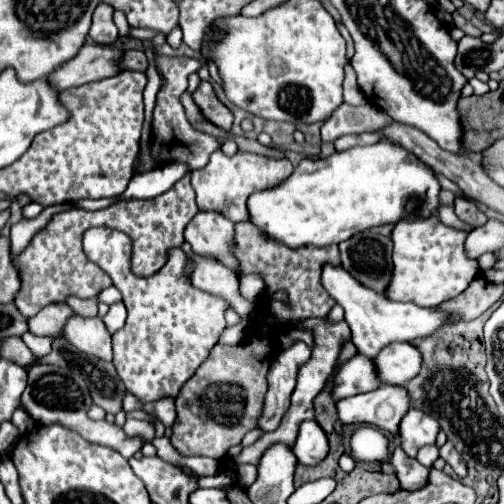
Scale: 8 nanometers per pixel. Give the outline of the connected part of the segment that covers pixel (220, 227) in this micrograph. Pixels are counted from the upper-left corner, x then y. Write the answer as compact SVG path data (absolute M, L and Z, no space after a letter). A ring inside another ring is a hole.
M198 212L188 228L184 240L200 256L210 256L236 272L238 258L232 252L234 246L234 224L216 212Z

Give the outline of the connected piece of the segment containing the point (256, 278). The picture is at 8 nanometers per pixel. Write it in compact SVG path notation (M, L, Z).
M244 274L240 276L240 294L250 300L250 302L258 302L258 298L264 292L264 280L260 274Z

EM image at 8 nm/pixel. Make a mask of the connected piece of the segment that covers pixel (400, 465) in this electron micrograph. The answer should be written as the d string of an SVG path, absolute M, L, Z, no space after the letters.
M394 450L390 464L400 480L402 490L418 490L428 482L428 470L418 460L408 458L404 450Z

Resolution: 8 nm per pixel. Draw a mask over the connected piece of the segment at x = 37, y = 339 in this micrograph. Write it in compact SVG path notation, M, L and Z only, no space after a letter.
M26 332L26 334L22 336L22 340L26 342L26 346L28 346L36 356L46 356L46 354L50 354L52 340L48 340L46 336L34 336L32 332Z

